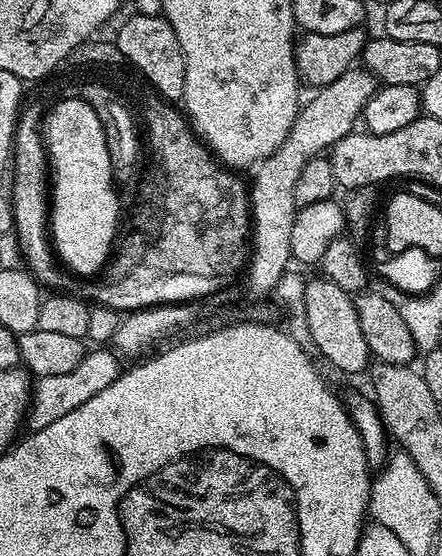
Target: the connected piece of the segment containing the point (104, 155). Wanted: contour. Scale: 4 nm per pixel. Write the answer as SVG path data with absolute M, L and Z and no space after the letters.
M66 97L51 113L49 110L44 121L44 140L52 170L52 212L48 225L52 230L53 248L67 270L75 274L97 274L106 264L120 229L120 197L116 189L114 193L116 180L110 166L104 127L88 103L79 97Z

